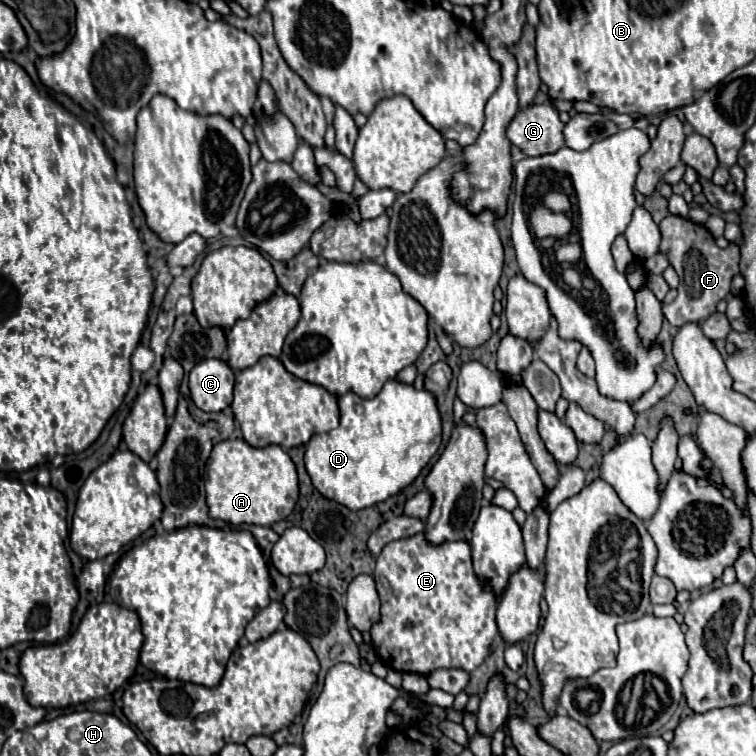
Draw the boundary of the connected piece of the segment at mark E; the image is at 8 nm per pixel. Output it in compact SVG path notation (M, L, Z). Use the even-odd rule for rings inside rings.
M420 532L420 534L414 534L412 538L402 538L402 540L390 542L388 546L384 546L380 556L376 558L374 580L376 580L376 590L380 594L380 600L382 600L382 620L370 630L370 634L372 634L372 642L374 642L374 648L376 648L378 656L380 656L380 660L386 660L384 664L388 668L394 668L394 670L400 670L400 672L414 672L414 674L422 674L422 676L428 676L430 672L434 672L438 668L462 668L466 672L472 672L474 668L478 668L490 656L492 642L494 642L494 638L498 634L498 626L496 626L498 598L496 598L494 590L486 590L488 580L476 576L476 572L472 568L472 550L470 550L470 544L466 540L432 544L432 542L428 542L424 538L424 532Z

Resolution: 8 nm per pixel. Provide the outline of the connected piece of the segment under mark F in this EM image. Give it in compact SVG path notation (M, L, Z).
M666 216L660 222L660 234L662 234L660 252L668 254L670 264L676 268L680 276L676 300L662 306L664 318L676 328L680 328L684 322L706 320L710 314L716 312L716 304L730 292L732 276L738 274L740 250L736 246L718 248L714 236L702 224L694 224L680 216Z

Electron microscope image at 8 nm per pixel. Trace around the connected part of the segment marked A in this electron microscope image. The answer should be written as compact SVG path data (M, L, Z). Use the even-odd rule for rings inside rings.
M228 438L212 448L208 460L206 502L212 518L230 524L272 526L290 516L298 500L298 476L292 458L280 446L252 448L242 438Z

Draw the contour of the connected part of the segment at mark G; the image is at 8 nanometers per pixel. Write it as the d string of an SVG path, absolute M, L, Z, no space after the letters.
M532 104L520 110L510 122L506 136L526 156L554 154L564 146L564 122L550 104Z

